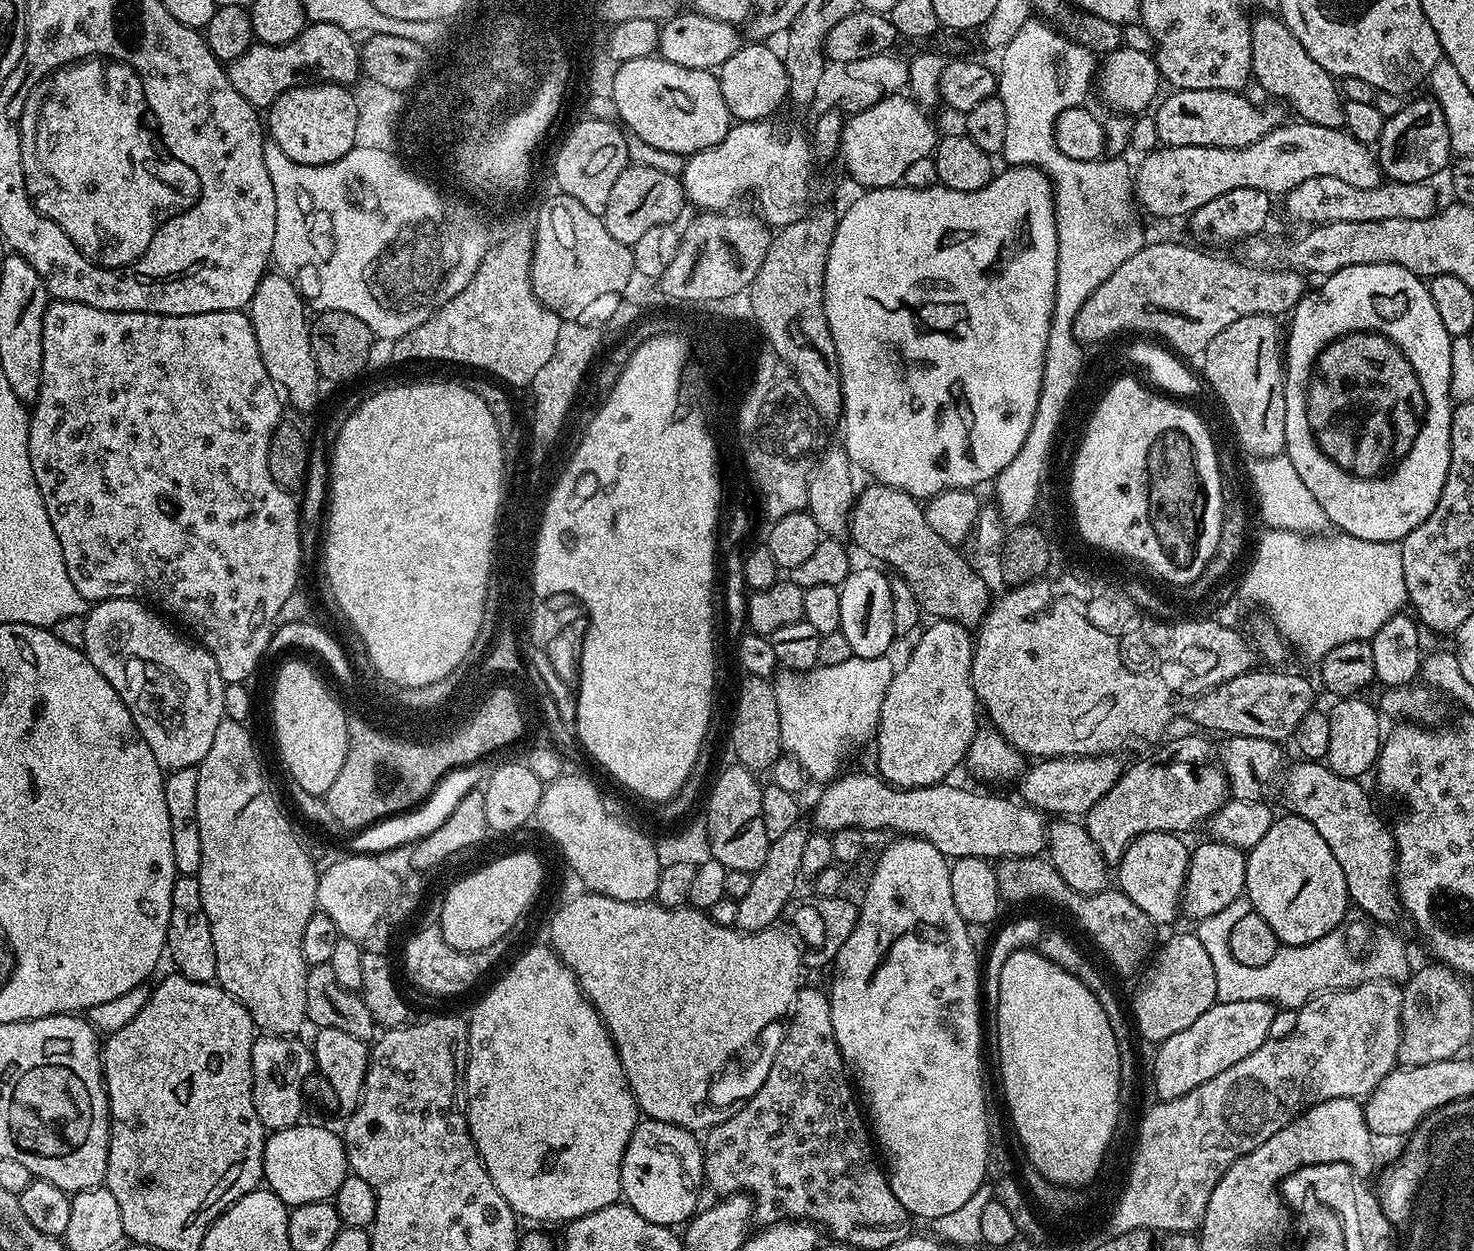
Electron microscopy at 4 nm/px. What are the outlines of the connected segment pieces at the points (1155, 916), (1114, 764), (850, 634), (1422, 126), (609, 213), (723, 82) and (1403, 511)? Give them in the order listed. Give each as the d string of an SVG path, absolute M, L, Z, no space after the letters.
M1147 832L1128 844L1118 861L1120 867L1119 891L1124 892L1157 925L1163 926L1175 918L1182 904L1184 879L1188 873L1190 848L1179 835L1170 832Z
M1116 754L1107 756L1058 756L1055 759L1041 759L1039 762L1027 769L1019 777L1020 796L1027 807L1036 809L1037 812L1051 814L1056 818L1083 818L1118 782L1122 771L1121 757Z
M860 568L848 573L839 585L842 598L842 622L840 632L846 636L853 656L878 658L889 655L892 640L896 636L892 621L892 595L888 585L889 577L876 568Z
M1430 96L1407 103L1402 111L1385 119L1376 148L1381 173L1393 183L1431 181L1432 176L1449 167L1452 160L1449 126L1437 101Z
M629 163L622 174L618 174L618 182L614 182L610 190L610 199L606 202L602 219L613 238L631 246L653 226L676 224L684 212L684 204L686 205L686 197L681 177L663 173L651 166Z
M764 42L745 43L737 52L730 54L730 58L726 58L726 62L720 65L718 69L722 98L728 107L728 115L733 121L763 120L771 117L771 112L780 103L785 103L788 95L788 82L786 70L784 69L784 61L779 51L775 52L774 49L767 48L768 46Z
M1355 264L1339 268L1331 276L1323 277L1319 281L1321 284L1316 289L1309 291L1297 302L1294 311L1291 313L1292 329L1286 332L1286 363L1284 364L1284 393L1286 394L1286 442L1284 447L1290 462L1298 470L1298 475L1304 480L1310 494L1317 499L1318 505L1325 512L1327 523L1333 529L1339 530L1345 536L1354 536L1363 540L1373 540L1374 542L1399 542L1403 540L1410 530L1417 528L1422 521L1434 510L1438 498L1442 494L1442 486L1446 486L1446 478L1450 470L1450 430L1452 429L1452 413L1454 411L1454 401L1450 388L1450 350L1452 349L1452 337L1449 336L1446 326L1442 326L1442 318L1438 318L1438 310L1434 306L1431 294L1428 293L1428 284L1419 276L1415 276L1410 270L1406 270L1397 264Z

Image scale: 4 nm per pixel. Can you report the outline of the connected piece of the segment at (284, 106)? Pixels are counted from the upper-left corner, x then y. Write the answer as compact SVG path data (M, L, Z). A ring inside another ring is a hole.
M309 82L283 92L266 112L267 135L294 162L329 164L355 148L358 110L353 93L342 84Z

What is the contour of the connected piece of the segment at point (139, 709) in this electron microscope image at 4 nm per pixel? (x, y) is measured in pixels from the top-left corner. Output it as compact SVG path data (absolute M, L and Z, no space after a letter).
M102 600L93 603L84 617L86 642L82 651L98 674L102 674L102 678L114 686L130 710L136 729L142 734L146 746L150 746L158 766L173 772L179 768L196 768L202 758L206 758L214 742L214 734L218 731L218 722L226 718L223 702L225 682L214 658L205 648L191 639L183 640L175 632L175 627L167 628L163 622L155 611L149 610L138 600Z

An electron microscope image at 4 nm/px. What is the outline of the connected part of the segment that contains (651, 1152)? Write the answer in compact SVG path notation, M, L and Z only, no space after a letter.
M641 1119L626 1146L620 1171L620 1190L628 1207L655 1224L683 1225L697 1211L704 1183L701 1141L687 1128Z

